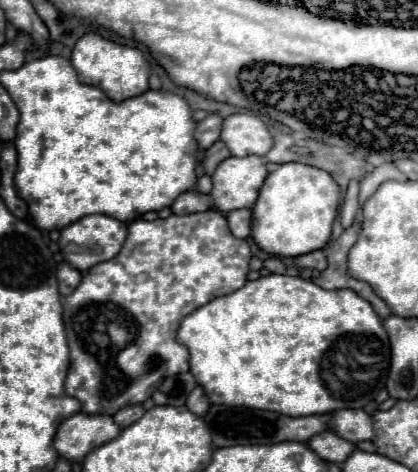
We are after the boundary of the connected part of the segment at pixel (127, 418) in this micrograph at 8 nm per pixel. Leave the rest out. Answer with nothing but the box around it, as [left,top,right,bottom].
[114,404,144,430]

